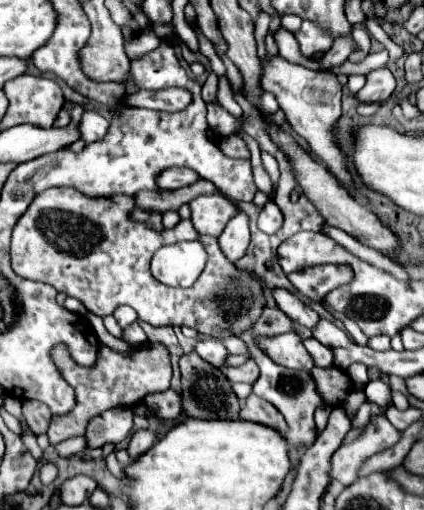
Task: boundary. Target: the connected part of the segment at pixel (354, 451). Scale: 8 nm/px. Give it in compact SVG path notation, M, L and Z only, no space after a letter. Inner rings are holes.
M370 404L370 420L362 428L360 436L350 444L340 446L332 456L332 480L342 482L344 486L352 484L358 480L358 470L370 456L394 446L398 440L400 432L386 420L384 412L376 404Z

